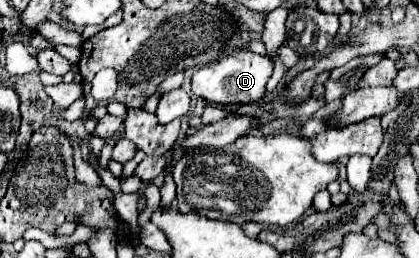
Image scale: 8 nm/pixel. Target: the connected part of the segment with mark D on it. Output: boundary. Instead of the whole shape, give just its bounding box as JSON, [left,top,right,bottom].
[192,50,274,104]

